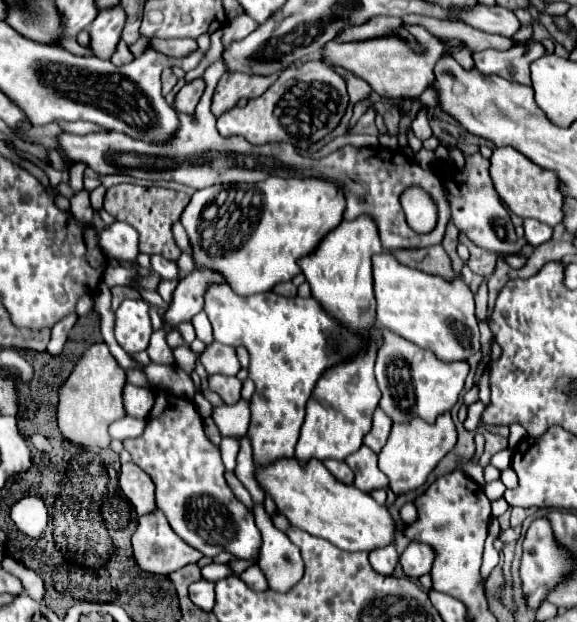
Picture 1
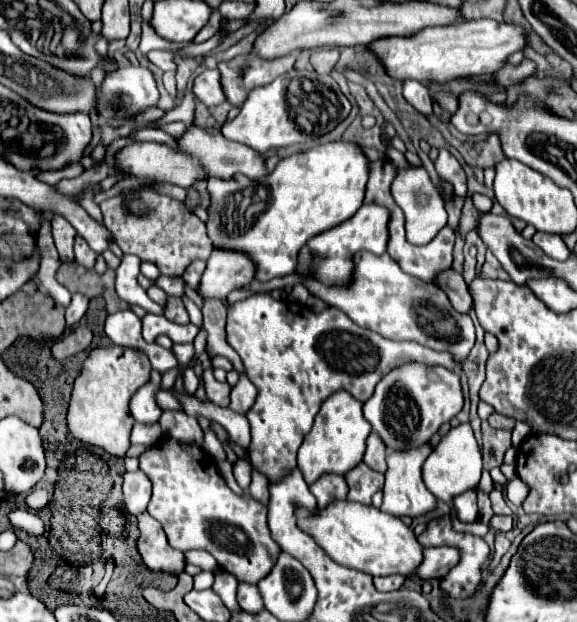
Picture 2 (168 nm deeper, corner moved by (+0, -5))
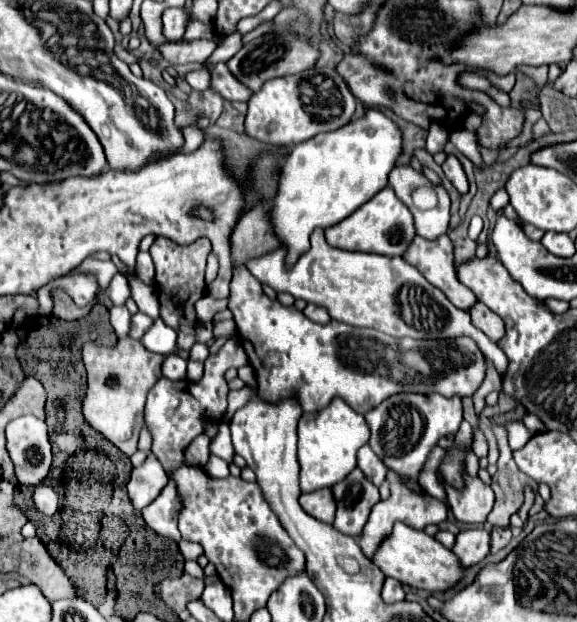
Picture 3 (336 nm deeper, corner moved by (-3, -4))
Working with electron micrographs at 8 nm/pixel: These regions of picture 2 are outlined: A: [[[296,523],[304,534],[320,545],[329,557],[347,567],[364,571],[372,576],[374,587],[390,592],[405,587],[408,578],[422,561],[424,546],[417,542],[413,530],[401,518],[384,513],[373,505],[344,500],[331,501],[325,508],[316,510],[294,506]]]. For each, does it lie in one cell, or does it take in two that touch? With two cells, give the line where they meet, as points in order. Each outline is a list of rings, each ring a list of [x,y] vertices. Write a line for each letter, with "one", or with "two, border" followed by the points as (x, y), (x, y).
A: two, border (372, 576), (402, 573), (408, 577)

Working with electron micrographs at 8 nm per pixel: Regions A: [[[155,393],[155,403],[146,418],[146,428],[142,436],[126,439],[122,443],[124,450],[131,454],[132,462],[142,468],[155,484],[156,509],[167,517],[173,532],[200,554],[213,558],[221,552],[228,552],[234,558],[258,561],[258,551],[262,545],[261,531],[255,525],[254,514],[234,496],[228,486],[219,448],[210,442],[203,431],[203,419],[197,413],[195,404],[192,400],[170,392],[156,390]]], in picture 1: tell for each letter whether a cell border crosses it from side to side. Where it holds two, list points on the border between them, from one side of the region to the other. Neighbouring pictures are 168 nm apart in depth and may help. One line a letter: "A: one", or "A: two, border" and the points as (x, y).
A: one

